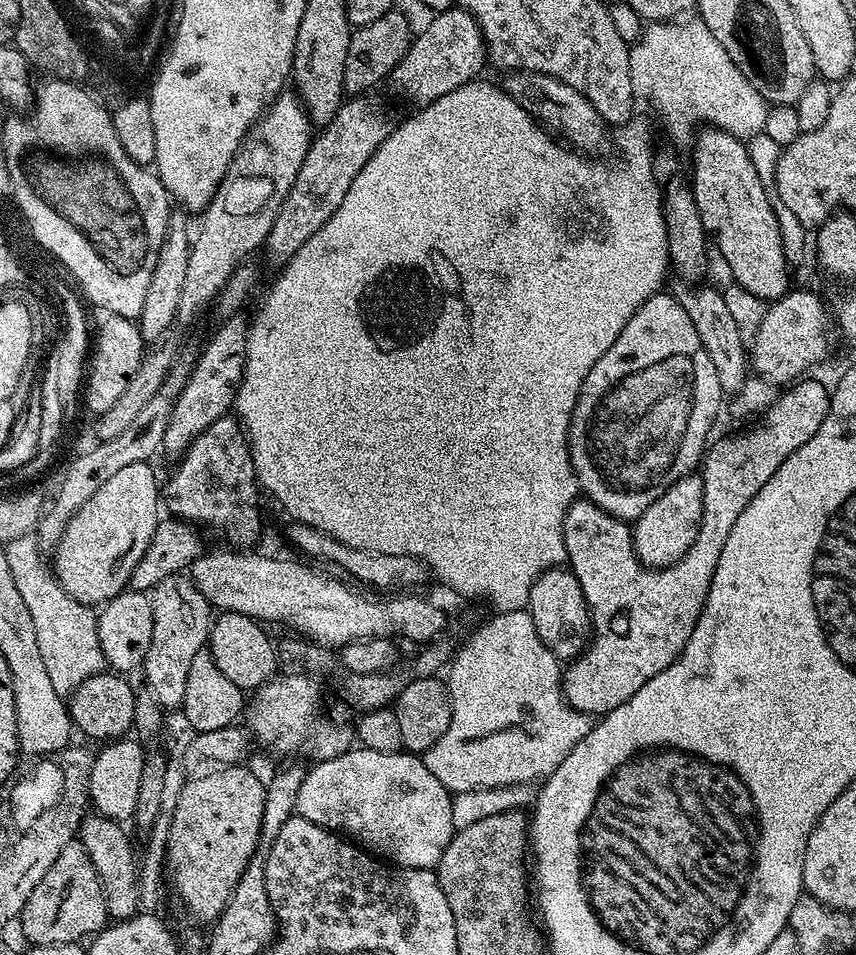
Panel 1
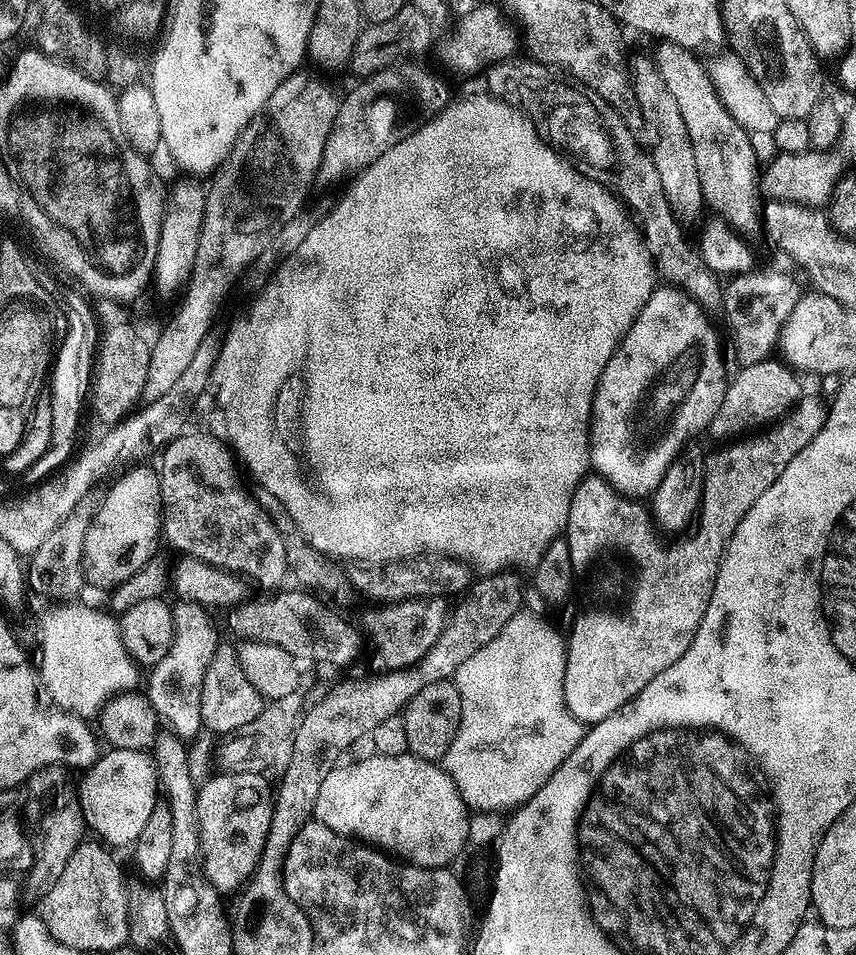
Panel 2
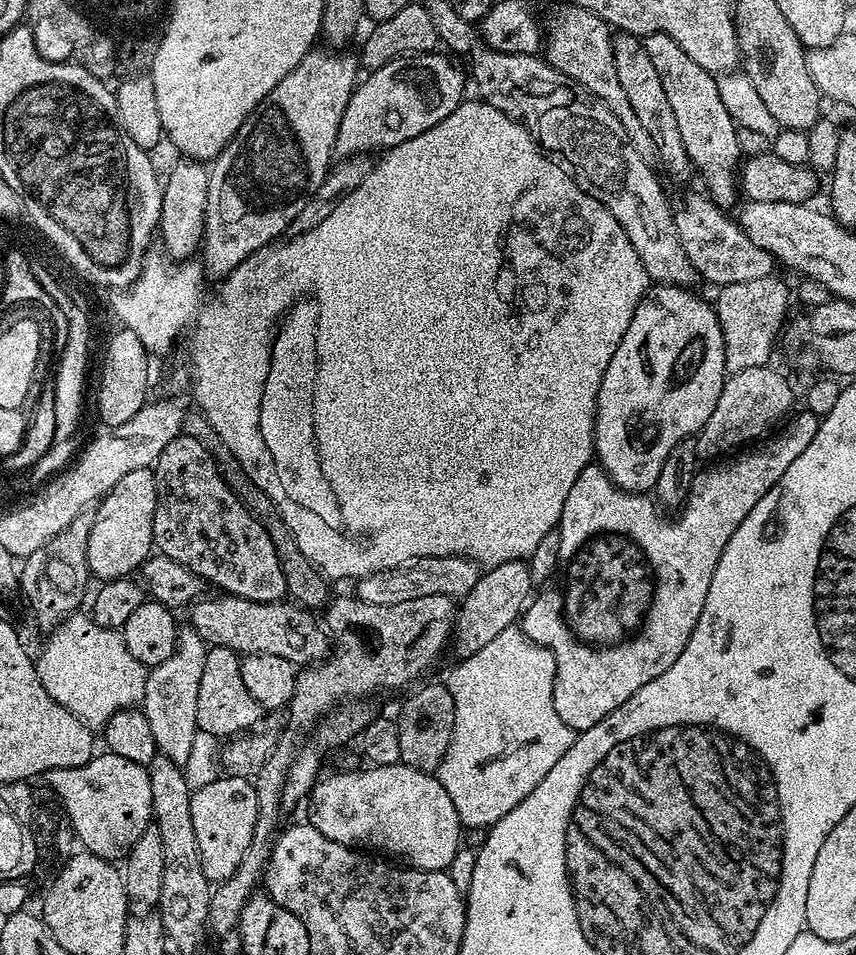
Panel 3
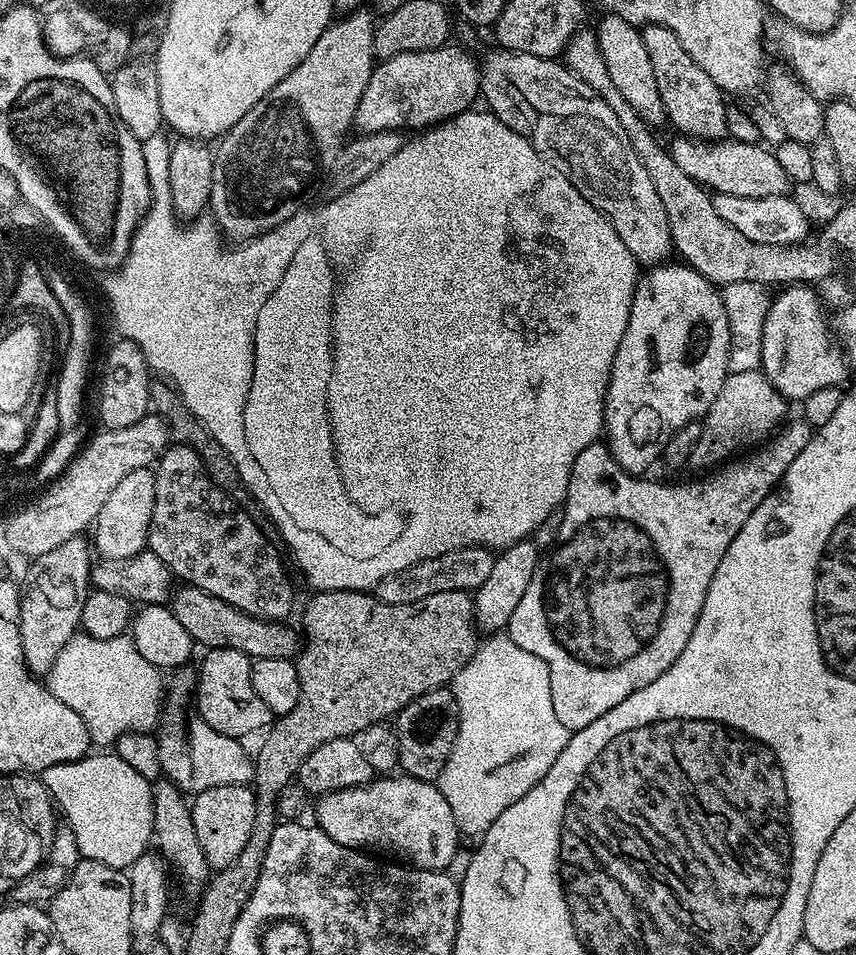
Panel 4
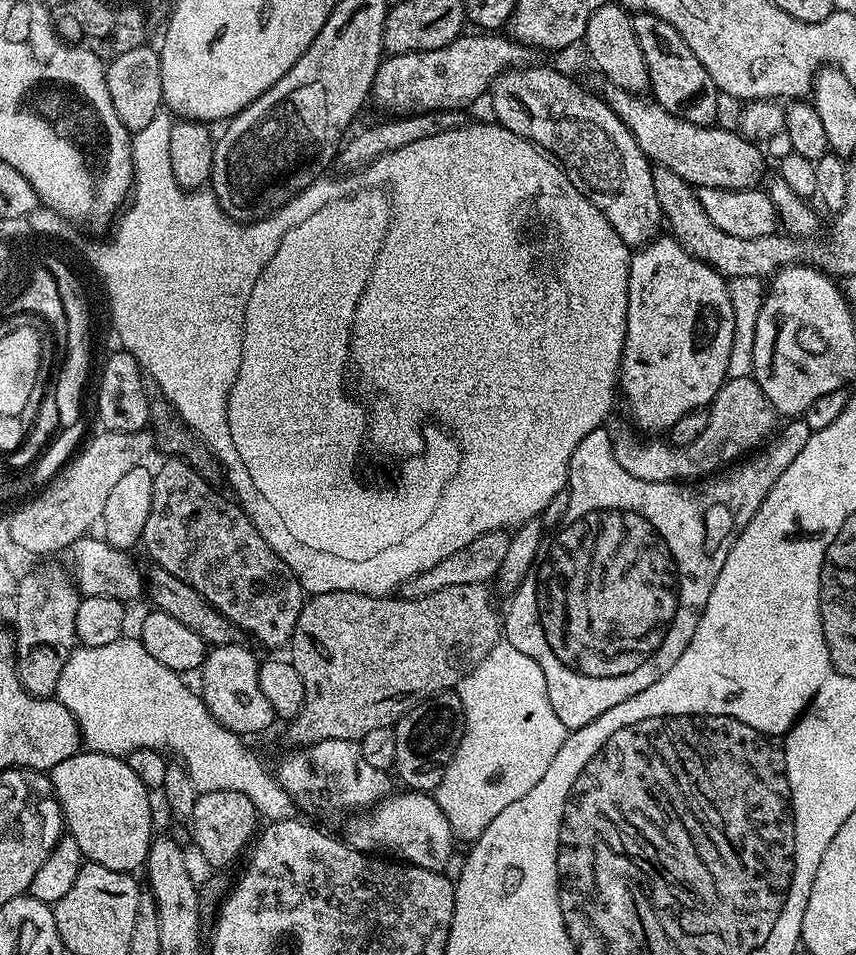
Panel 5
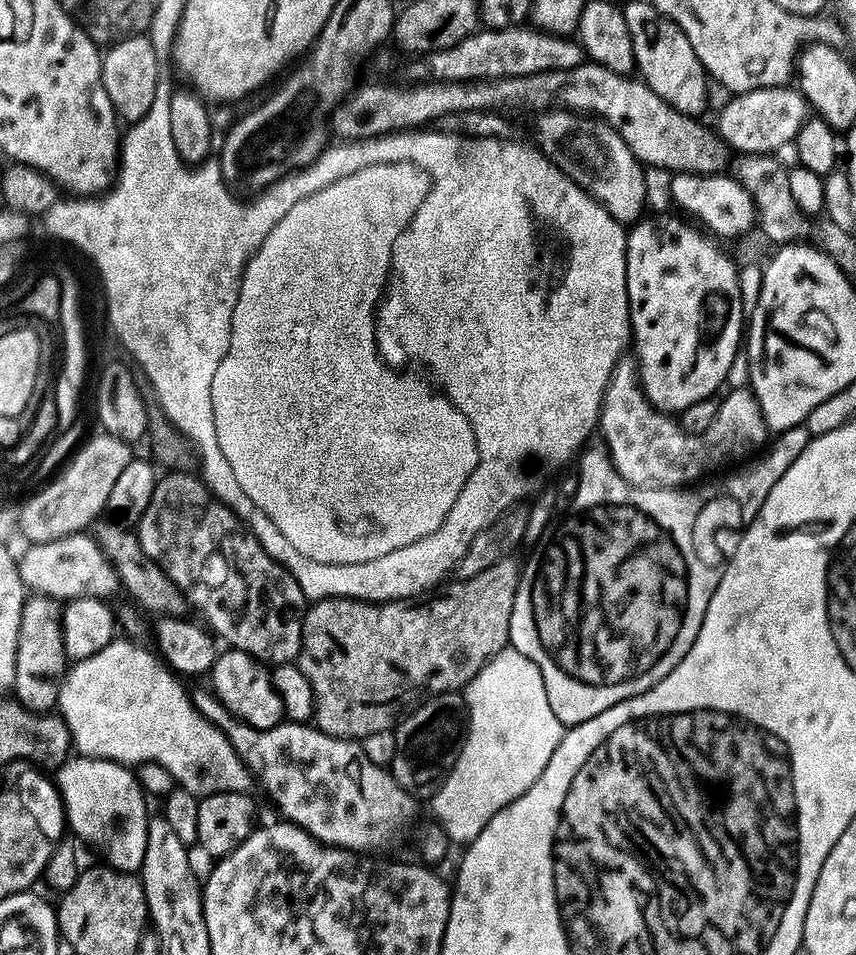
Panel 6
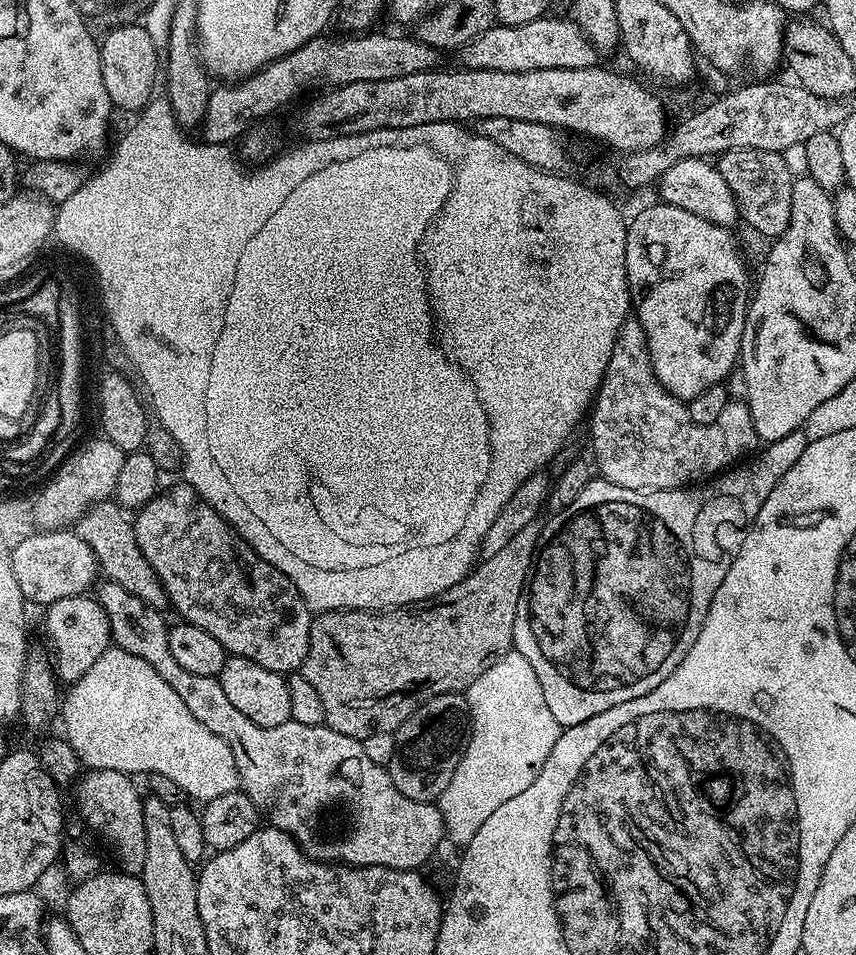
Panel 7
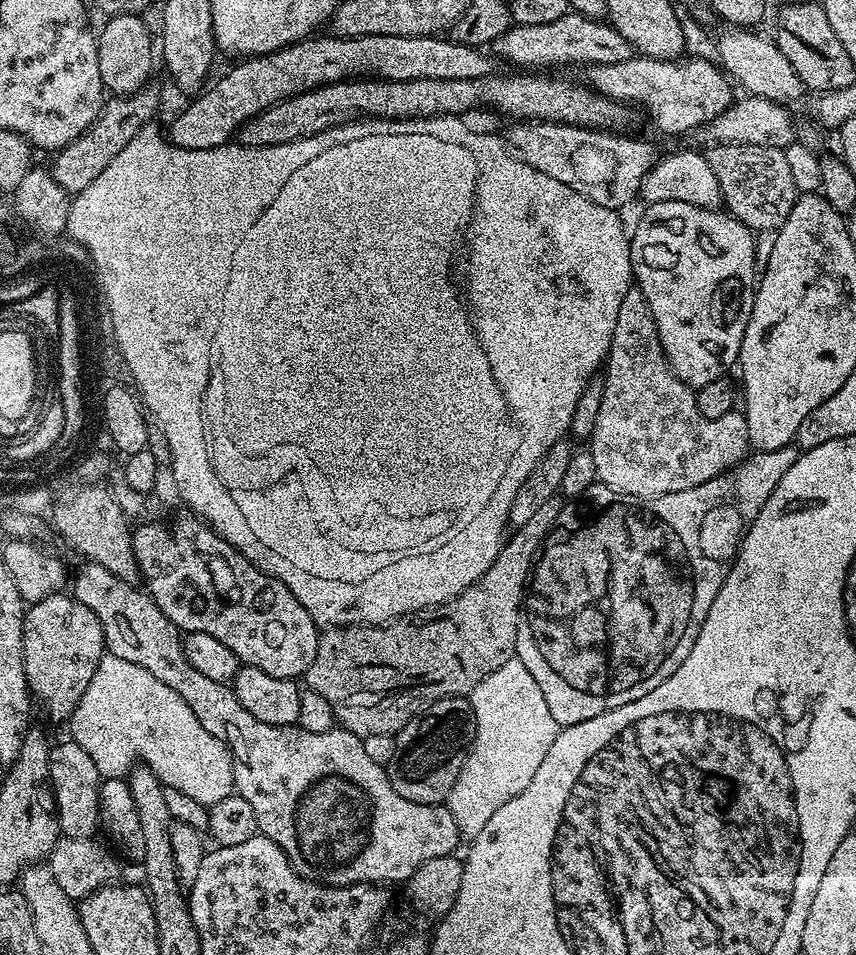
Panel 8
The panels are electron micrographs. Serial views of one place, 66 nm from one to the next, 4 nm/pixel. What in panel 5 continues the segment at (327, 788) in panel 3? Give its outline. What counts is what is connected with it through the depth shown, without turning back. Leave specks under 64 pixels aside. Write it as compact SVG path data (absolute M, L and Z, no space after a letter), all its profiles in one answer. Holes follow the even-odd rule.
M398 792L385 796L379 804L372 805L361 814L353 815L346 835L347 843L359 852L387 854L397 861L431 872L447 869L454 837L450 822L446 822L446 814L442 814L442 806L438 806L435 795L426 792Z

